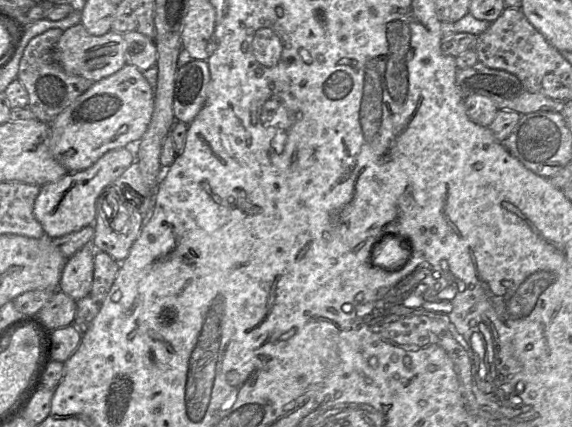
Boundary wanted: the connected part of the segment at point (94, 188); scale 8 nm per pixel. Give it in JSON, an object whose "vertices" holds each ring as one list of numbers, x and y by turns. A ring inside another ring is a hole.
{"vertices":[[123,147,110,150,105,153,95,164,86,170,75,173,68,173,57,181,48,183,41,187,39,195,34,203,34,216,41,224,45,235,50,238,59,238,81,230,92,225,97,216,97,202,101,194,108,190,117,190,119,186,113,188,114,182,119,176,136,161,135,149,133,147]]}

